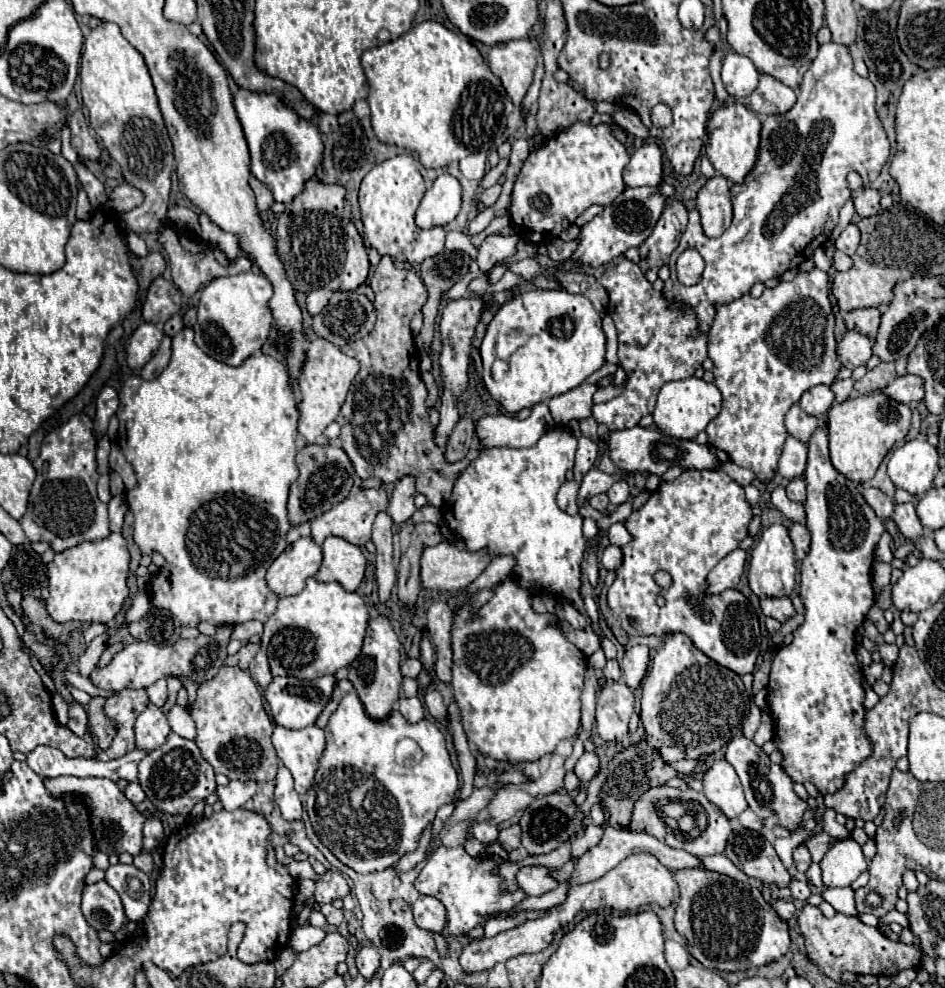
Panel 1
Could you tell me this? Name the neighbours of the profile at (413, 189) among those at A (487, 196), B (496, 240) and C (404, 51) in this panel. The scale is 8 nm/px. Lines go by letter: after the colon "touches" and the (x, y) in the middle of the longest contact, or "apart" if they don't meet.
A: apart
B: apart
C: touches (414, 154)

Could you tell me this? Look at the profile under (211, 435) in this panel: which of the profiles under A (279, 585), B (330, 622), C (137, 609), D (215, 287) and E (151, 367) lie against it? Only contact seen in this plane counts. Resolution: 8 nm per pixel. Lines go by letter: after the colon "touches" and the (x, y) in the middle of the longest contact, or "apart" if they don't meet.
A: touches (267, 569)
B: touches (275, 610)
C: touches (148, 598)
D: touches (215, 358)
E: touches (162, 370)

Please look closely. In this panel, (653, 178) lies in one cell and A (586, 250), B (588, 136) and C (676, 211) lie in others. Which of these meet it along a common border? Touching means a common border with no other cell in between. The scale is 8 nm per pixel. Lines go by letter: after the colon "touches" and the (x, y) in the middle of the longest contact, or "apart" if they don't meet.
A: touches (641, 186)
B: touches (624, 168)
C: apart

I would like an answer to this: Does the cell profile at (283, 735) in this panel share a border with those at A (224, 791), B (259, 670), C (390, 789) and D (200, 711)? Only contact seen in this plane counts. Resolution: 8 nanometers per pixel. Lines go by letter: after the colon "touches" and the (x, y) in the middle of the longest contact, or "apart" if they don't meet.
A: apart
B: apart
C: touches (318, 763)
D: touches (273, 744)

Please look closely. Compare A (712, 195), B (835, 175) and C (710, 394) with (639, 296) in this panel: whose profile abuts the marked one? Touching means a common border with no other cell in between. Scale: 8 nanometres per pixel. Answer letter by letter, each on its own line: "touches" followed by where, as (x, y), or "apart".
A: apart
B: touches (682, 308)
C: touches (664, 384)

